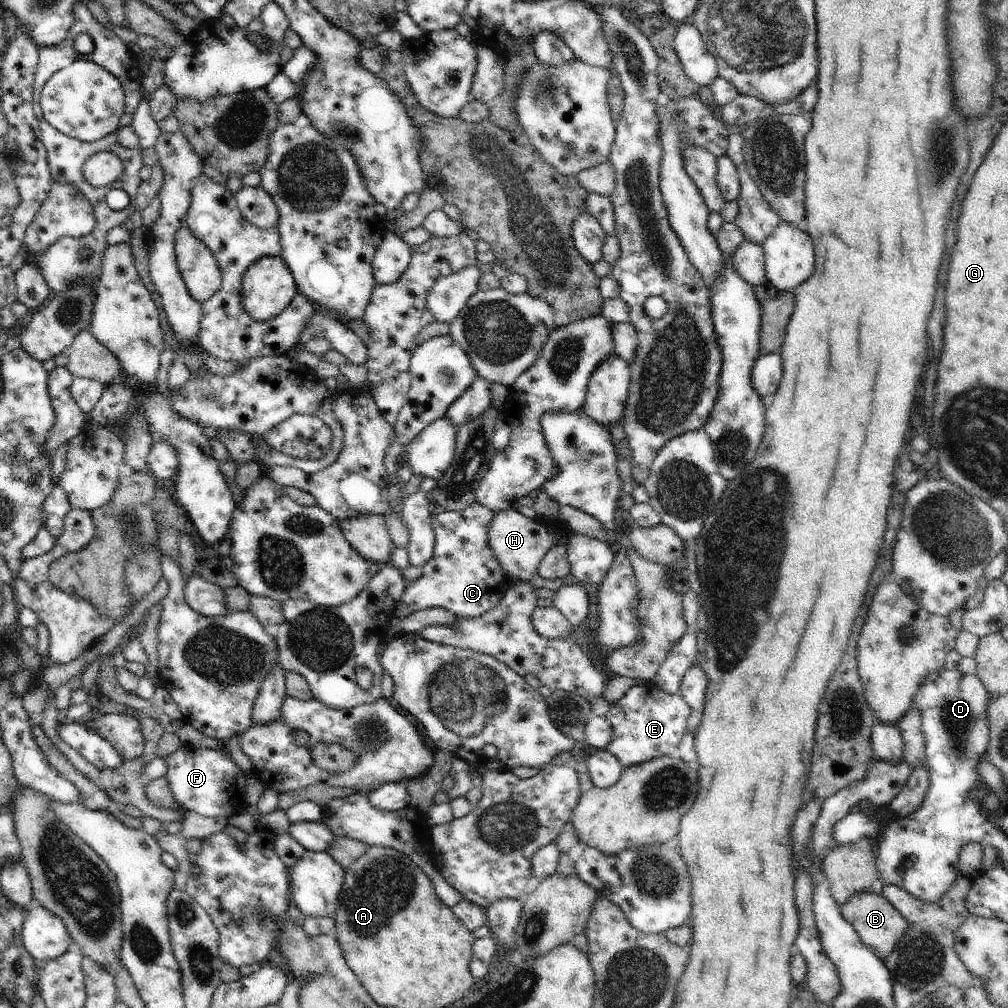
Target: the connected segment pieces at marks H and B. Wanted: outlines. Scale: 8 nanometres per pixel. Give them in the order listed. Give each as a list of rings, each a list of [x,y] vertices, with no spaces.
[[[516,508],[498,511],[488,525],[488,544],[496,560],[510,577],[527,581],[537,574],[539,564],[552,548],[568,544],[573,532],[559,519],[526,517]]]
[[[858,891],[840,907],[840,912],[844,920],[852,924],[860,940],[883,961],[890,956],[890,952],[896,948],[908,930],[908,921],[880,893]]]

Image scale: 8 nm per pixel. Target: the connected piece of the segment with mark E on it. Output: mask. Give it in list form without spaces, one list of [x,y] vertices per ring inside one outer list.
[[[654,682],[634,685],[607,712],[614,738],[606,750],[628,768],[666,755],[674,756],[685,735],[690,713],[691,708],[681,695],[666,694]]]

